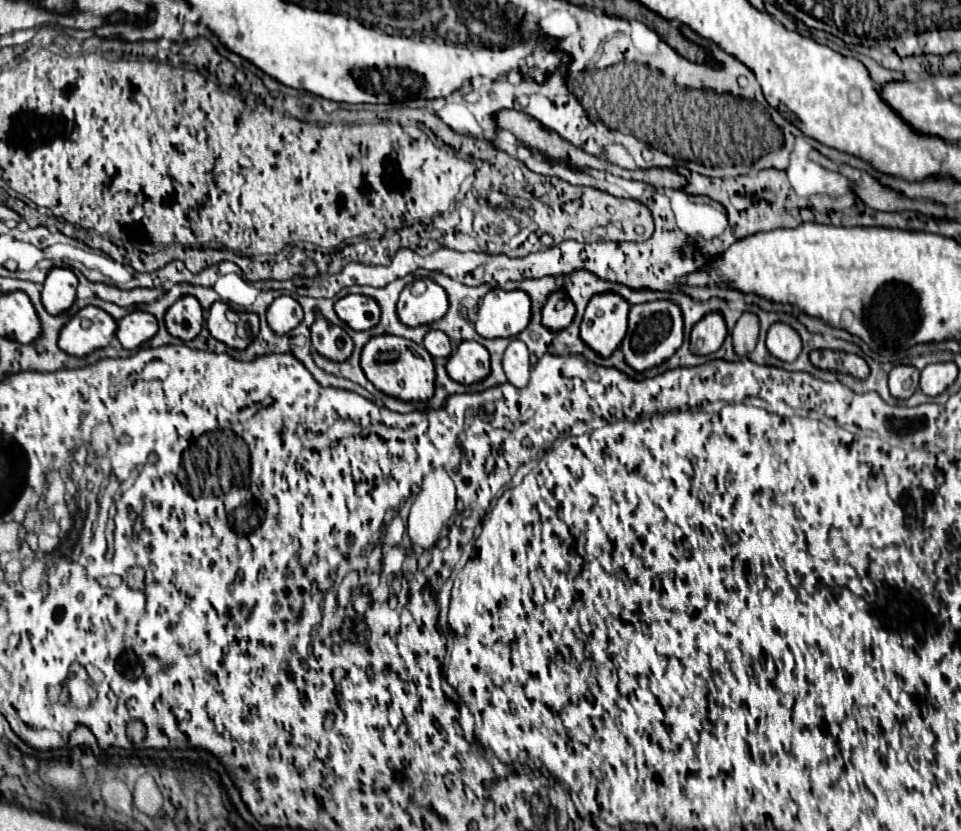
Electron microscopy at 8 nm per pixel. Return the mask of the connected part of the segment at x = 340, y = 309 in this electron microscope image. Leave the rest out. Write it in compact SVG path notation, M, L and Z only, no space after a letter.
M343 296L333 306L335 314L353 330L369 330L379 322L379 306L367 296Z

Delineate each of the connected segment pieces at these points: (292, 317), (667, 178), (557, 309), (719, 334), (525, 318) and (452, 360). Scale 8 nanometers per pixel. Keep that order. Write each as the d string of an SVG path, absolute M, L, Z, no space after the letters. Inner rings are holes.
M287 294L275 298L267 310L267 324L277 336L291 332L295 326L299 326L301 320L303 320L303 310L299 302Z
M619 168L619 176L629 178L629 180L639 180L639 182L651 184L655 188L671 188L671 190L681 190L687 184L687 180L681 174L677 174L675 170L669 170L669 168L649 168L649 170Z
M559 290L559 292L553 292L547 304L543 306L541 324L549 332L559 332L559 330L565 330L573 322L573 316L575 316L573 302L565 296L565 290Z
M717 312L707 314L693 326L693 332L689 338L689 350L697 356L713 354L721 348L725 336L727 336L727 328L721 314Z
M491 290L479 306L475 330L483 338L511 338L525 330L531 318L529 296L521 290Z
M461 342L447 360L447 372L459 384L477 384L491 372L489 352L479 342Z

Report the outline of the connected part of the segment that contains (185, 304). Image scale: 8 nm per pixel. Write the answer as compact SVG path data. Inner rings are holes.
M195 296L179 298L165 314L169 334L181 340L193 340L203 326L203 308Z

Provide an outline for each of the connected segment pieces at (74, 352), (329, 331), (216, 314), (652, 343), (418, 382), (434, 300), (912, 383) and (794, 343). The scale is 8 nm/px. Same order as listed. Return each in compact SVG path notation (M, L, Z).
M85 306L61 330L59 348L69 356L83 358L99 348L105 348L115 332L117 322L111 314L97 306Z
M319 318L311 326L311 344L323 358L333 362L345 362L353 352L349 334L343 328L329 324L325 318Z
M215 302L209 310L209 318L207 318L207 330L211 332L211 336L223 344L227 344L229 348L235 350L245 350L251 344L251 336L249 338L239 338L237 336L237 324L229 322L225 318L227 312L227 304L225 302Z
M655 300L655 302L645 302L629 308L629 326L627 334L619 346L623 352L625 362L635 370L635 372L645 372L653 366L661 366L665 360L669 360L677 348L683 342L683 314L681 308L669 300Z
M377 336L371 338L360 356L360 366L365 376L373 382L377 390L381 390L387 396L393 396L403 402L423 402L429 400L435 392L435 366L433 358L429 358L429 352L405 338L399 336Z
M425 280L425 284L427 284L427 292L421 296L413 296L409 292L409 286L405 286L397 302L397 318L409 328L437 322L439 318L445 316L449 308L445 290L431 280Z
M895 366L889 372L889 392L899 400L907 400L919 386L919 372L913 366Z
M777 322L769 328L765 344L767 344L767 350L771 352L771 356L775 356L783 362L793 362L801 354L799 334L783 322Z

